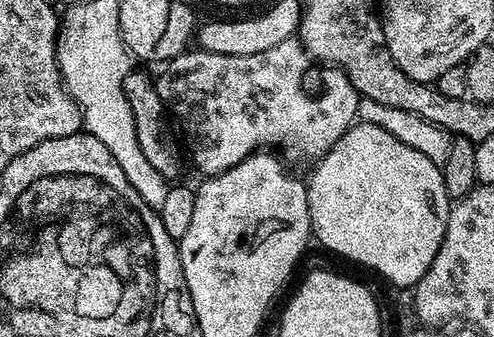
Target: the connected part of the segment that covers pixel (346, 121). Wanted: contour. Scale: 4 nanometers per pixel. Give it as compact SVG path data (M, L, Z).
M296 37L281 41L279 45L274 45L274 49L266 49L262 53L250 53L250 57L234 57L226 53L188 49L183 54L169 59L163 69L165 71L161 73L160 79L158 77L155 80L156 91L160 94L164 106L167 108L167 114L176 123L177 121L180 122L180 131L184 134L185 141L188 142L188 149L186 145L187 154L192 154L193 165L201 171L201 176L204 177L220 175L226 169L241 163L247 155L251 155L261 149L279 149L285 160L291 161L293 159L296 163L304 163L307 159L312 159L311 161L319 160L320 156L328 152L358 119L356 110L362 97L356 92L352 82L348 80L347 73L341 71L339 67L321 65L308 54L304 44Z

